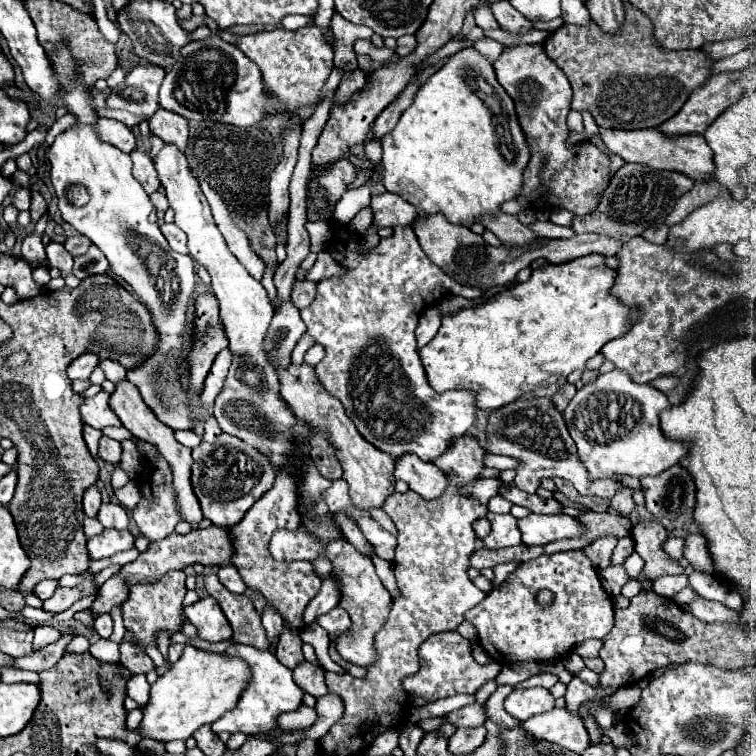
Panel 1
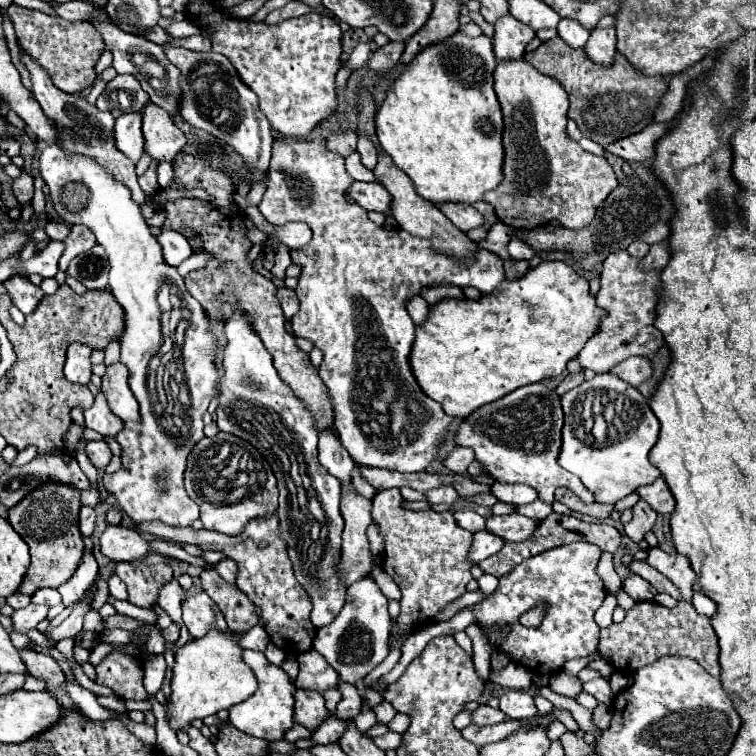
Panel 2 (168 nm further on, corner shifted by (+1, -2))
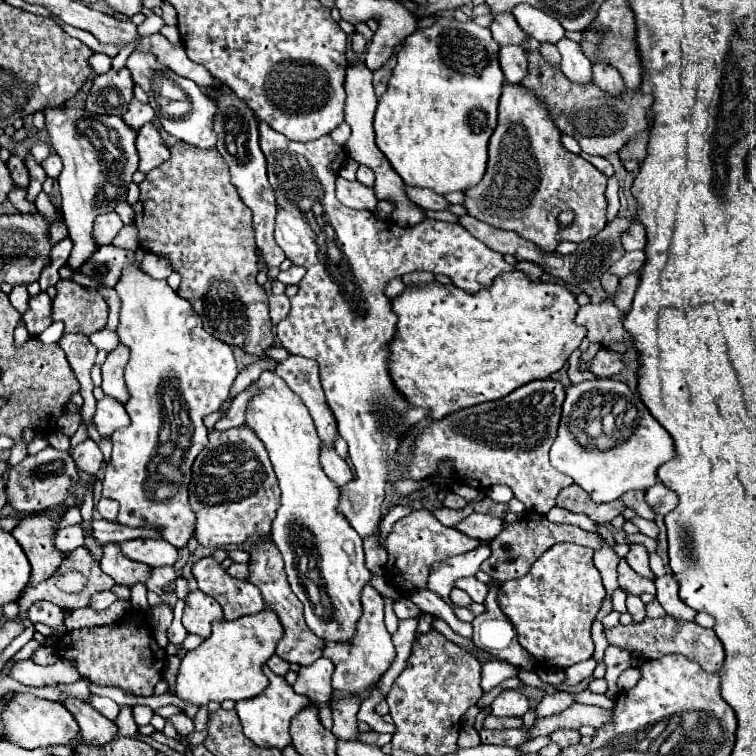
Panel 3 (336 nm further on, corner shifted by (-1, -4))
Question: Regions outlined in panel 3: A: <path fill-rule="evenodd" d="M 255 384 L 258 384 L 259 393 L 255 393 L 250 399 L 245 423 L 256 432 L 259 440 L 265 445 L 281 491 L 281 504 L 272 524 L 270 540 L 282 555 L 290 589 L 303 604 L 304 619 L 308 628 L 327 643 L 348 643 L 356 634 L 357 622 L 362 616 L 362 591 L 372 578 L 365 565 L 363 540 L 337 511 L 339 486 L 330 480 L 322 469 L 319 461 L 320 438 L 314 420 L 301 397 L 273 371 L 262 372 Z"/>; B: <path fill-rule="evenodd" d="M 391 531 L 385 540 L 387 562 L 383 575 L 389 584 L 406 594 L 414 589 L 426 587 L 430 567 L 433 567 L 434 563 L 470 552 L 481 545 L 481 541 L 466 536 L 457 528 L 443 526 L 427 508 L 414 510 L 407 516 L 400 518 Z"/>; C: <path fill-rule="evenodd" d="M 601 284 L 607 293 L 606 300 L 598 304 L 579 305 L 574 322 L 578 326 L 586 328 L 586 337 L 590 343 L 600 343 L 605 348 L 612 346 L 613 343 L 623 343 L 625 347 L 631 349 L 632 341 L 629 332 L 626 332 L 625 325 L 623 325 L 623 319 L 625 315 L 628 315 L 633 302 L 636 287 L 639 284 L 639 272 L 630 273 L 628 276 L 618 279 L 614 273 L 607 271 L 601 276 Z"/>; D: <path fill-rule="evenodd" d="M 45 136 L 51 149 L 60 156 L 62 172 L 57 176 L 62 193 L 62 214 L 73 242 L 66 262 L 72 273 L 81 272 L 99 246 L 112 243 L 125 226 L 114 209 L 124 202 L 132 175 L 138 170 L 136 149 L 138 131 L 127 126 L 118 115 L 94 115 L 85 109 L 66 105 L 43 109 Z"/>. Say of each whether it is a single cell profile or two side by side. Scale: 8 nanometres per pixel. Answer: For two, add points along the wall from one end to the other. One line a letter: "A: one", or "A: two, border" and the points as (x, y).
A: one
B: one
C: two, border (619, 279), (612, 300), (623, 316)
D: two, border (113, 211), (101, 213), (93, 220), (92, 233), (99, 245)

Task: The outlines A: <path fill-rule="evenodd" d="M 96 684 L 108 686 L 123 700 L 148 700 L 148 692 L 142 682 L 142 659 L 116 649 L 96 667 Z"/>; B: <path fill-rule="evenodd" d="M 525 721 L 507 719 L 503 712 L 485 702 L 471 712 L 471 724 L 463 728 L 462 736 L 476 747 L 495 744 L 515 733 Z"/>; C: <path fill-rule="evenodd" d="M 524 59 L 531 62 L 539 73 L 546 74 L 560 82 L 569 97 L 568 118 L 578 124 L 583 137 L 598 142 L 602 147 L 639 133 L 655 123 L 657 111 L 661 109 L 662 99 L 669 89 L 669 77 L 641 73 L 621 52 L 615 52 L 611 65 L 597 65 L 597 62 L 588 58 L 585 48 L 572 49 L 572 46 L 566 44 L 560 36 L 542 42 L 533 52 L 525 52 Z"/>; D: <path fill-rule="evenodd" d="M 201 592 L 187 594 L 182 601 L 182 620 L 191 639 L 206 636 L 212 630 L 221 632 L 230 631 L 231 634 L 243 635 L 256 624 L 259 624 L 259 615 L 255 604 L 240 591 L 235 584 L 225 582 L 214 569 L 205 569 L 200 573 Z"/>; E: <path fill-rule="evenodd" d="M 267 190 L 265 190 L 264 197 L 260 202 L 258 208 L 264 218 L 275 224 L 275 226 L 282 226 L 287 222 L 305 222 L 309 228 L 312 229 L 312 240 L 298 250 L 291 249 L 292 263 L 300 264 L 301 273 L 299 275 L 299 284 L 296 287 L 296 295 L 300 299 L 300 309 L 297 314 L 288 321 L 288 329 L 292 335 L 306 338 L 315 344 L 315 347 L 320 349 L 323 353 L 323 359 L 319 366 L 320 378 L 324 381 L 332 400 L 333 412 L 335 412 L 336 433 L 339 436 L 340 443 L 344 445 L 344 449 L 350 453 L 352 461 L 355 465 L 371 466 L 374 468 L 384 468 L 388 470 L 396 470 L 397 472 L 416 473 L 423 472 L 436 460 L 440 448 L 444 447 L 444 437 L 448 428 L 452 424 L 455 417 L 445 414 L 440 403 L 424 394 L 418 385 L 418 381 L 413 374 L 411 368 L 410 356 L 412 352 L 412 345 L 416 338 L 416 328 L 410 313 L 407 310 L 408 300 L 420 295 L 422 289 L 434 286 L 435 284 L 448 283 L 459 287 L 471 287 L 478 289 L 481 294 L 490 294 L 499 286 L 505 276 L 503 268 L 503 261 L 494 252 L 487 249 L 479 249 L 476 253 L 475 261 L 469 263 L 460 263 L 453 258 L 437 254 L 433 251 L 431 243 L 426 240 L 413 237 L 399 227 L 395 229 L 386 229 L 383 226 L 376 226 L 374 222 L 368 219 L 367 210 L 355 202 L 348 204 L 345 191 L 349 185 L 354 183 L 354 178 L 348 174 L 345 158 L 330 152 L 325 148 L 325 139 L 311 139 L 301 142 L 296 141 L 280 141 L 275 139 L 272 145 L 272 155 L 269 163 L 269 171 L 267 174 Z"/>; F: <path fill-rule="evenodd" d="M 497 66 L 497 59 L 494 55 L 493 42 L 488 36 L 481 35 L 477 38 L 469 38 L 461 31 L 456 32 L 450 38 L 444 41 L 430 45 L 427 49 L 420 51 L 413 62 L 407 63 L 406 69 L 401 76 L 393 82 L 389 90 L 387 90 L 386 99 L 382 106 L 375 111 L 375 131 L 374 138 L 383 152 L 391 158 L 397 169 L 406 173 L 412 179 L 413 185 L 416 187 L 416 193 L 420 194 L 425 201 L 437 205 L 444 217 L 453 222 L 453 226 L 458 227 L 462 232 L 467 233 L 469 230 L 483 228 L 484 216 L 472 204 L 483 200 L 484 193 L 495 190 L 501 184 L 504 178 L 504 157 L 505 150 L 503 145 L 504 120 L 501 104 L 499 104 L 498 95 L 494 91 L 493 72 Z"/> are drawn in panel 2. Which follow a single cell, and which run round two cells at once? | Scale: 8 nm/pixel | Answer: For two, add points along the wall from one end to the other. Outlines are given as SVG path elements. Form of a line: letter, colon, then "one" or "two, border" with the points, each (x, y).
A: one
B: two, border (507, 719), (498, 723), (481, 726), (473, 722), (471, 723)
C: one
D: two, border (201, 591), (220, 610), (228, 630)
E: one
F: two, border (437, 205), (445, 202), (471, 205)

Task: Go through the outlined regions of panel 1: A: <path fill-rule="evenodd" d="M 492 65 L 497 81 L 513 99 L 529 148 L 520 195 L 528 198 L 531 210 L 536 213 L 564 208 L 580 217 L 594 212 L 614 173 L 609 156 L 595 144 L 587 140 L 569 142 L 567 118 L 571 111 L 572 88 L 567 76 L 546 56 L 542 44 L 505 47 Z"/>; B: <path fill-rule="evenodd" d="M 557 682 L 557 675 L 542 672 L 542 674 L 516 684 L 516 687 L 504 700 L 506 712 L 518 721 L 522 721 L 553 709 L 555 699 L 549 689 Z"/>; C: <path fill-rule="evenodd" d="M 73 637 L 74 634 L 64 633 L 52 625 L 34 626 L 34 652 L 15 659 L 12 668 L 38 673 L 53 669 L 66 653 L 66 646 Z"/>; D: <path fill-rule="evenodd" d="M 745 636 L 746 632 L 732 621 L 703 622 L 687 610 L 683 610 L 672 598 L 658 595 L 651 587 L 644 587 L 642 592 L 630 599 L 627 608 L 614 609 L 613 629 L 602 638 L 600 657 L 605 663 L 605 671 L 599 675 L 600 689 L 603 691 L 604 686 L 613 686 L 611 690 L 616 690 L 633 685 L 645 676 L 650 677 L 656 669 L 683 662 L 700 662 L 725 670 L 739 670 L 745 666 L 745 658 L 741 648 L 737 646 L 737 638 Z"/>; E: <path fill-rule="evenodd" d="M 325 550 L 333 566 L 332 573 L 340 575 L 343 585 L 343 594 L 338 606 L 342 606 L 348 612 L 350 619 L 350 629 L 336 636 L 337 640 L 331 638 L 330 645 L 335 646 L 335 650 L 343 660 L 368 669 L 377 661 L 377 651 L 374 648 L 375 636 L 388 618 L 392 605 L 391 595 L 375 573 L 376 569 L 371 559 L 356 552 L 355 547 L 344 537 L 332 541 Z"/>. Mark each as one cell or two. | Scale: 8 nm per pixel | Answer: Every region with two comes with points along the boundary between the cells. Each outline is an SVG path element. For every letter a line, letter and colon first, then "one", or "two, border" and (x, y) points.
A: one
B: two, border (515, 688), (540, 685), (548, 689)
C: two, border (64, 634), (55, 642), (34, 651)
D: one
E: one

